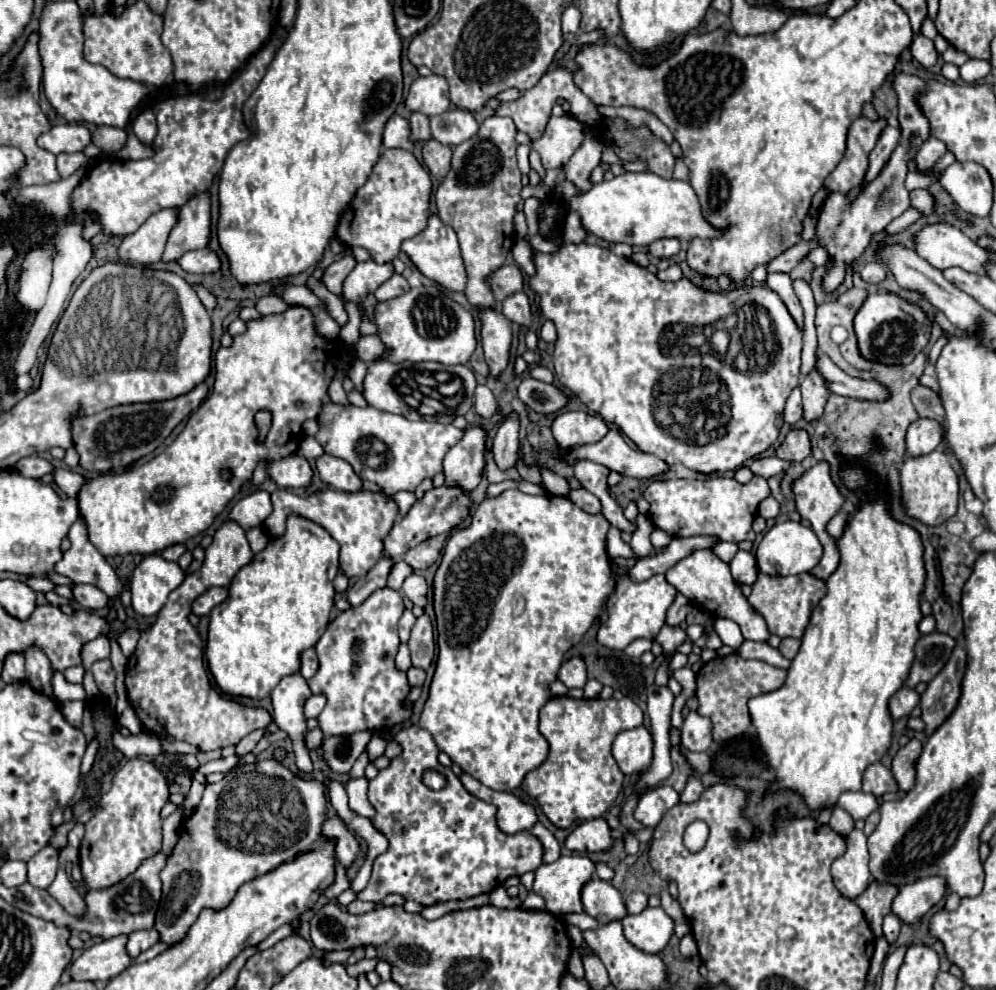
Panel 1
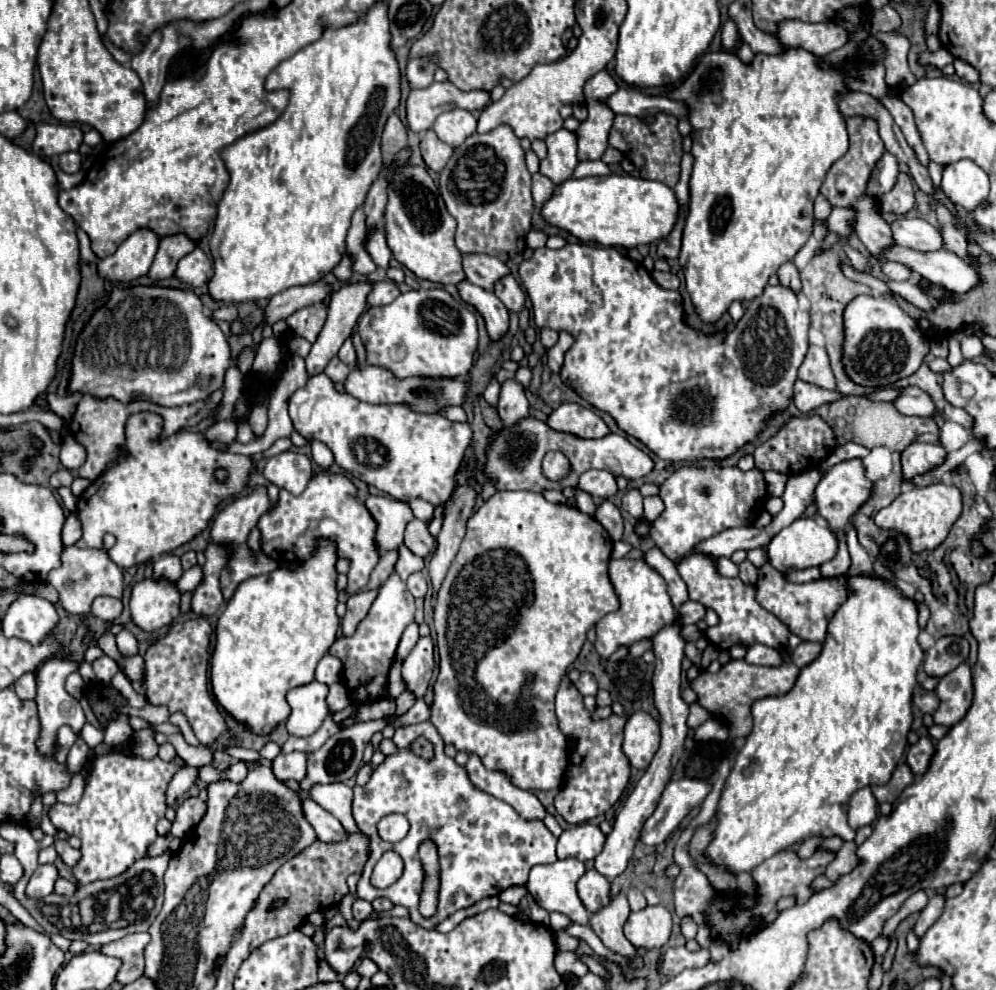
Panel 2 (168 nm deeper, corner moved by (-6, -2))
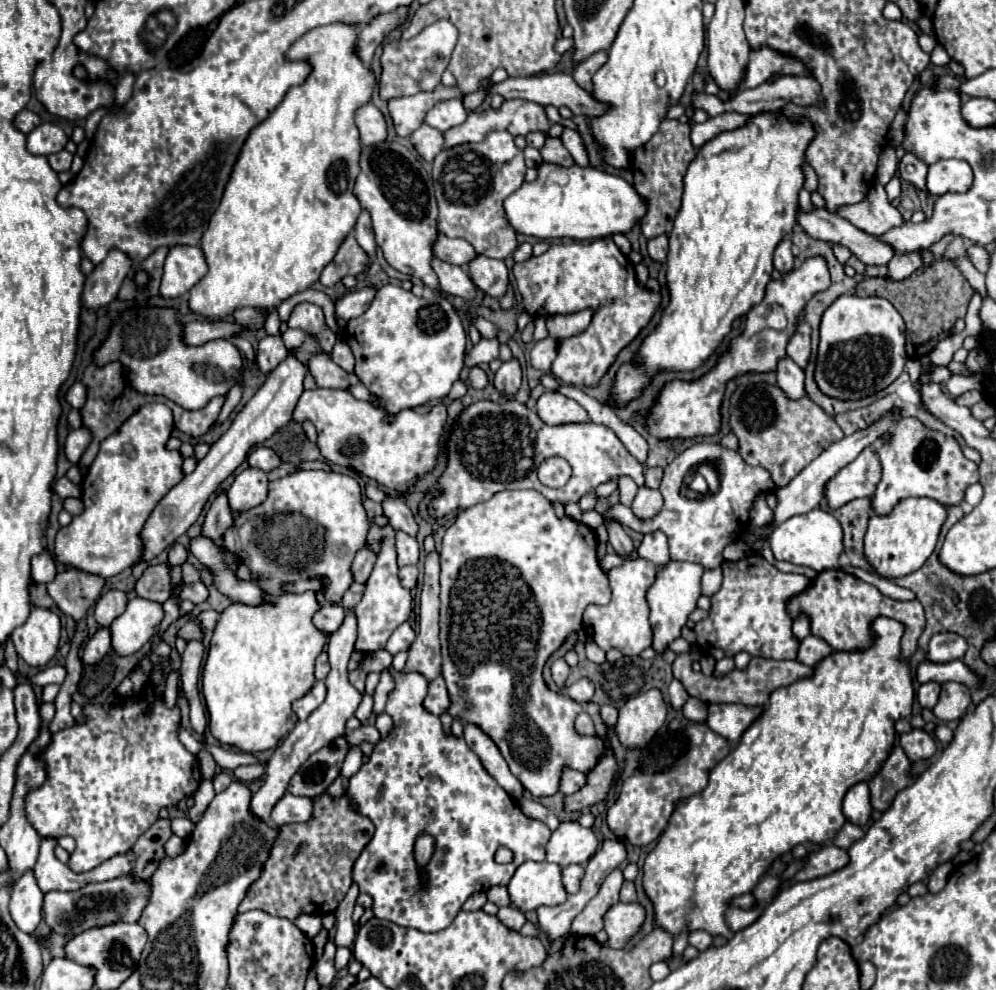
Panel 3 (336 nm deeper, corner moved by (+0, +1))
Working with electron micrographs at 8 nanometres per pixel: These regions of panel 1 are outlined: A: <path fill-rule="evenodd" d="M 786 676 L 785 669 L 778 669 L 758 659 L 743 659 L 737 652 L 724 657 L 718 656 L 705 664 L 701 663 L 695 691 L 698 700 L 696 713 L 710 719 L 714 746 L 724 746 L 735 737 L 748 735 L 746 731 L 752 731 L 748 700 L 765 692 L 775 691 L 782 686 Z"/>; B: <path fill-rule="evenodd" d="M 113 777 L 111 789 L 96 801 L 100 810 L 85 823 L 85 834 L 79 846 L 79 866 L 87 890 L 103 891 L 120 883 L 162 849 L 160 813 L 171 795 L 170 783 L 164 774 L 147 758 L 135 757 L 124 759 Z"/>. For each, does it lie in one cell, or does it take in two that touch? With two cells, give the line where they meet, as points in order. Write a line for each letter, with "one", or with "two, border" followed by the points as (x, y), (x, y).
A: one
B: one

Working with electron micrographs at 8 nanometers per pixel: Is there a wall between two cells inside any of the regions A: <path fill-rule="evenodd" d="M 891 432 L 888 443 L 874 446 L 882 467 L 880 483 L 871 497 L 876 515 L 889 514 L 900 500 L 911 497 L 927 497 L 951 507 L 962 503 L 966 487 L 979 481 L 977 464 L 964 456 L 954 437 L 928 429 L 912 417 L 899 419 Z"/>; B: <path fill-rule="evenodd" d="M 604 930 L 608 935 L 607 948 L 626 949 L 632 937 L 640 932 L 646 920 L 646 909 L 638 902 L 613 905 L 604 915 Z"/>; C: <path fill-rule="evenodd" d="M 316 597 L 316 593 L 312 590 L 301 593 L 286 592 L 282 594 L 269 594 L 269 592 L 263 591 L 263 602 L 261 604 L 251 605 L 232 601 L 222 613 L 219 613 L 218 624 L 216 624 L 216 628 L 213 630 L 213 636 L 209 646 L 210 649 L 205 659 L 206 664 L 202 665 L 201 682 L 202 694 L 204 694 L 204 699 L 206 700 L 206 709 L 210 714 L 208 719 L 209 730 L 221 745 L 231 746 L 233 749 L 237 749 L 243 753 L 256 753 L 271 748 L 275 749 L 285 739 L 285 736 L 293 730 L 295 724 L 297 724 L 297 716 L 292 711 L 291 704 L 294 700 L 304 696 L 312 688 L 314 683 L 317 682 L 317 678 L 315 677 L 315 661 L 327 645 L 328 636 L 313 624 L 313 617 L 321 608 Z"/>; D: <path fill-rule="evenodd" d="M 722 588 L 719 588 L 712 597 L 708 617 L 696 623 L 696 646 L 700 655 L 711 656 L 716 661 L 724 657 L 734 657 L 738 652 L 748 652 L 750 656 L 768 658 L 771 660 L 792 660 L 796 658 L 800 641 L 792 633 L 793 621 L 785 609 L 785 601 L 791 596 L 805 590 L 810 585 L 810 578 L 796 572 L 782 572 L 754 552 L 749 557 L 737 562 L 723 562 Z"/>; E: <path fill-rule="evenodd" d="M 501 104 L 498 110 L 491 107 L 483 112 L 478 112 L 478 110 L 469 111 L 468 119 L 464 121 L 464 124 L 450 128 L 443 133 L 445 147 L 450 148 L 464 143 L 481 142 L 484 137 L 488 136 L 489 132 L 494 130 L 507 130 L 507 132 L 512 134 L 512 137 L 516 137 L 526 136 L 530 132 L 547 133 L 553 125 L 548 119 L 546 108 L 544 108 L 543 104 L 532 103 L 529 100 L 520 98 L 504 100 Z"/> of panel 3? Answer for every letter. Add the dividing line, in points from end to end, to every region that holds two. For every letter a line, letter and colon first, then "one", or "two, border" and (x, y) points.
A: one
B: one
C: one
D: one
E: one

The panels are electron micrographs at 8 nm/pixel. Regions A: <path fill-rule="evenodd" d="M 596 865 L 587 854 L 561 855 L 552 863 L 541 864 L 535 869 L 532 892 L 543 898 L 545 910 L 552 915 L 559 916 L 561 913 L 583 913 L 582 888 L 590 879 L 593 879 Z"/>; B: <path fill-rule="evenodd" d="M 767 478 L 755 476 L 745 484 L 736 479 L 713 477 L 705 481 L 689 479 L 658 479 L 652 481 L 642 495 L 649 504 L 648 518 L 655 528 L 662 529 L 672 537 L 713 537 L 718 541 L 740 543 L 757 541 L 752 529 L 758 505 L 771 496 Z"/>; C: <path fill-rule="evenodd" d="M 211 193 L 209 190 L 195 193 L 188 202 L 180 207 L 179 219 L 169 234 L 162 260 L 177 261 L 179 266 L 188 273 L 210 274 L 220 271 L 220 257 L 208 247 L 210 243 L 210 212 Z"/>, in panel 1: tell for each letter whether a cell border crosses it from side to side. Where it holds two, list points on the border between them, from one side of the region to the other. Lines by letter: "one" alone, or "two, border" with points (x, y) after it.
A: one
B: one
C: two, border (207, 247), (188, 250), (177, 262)

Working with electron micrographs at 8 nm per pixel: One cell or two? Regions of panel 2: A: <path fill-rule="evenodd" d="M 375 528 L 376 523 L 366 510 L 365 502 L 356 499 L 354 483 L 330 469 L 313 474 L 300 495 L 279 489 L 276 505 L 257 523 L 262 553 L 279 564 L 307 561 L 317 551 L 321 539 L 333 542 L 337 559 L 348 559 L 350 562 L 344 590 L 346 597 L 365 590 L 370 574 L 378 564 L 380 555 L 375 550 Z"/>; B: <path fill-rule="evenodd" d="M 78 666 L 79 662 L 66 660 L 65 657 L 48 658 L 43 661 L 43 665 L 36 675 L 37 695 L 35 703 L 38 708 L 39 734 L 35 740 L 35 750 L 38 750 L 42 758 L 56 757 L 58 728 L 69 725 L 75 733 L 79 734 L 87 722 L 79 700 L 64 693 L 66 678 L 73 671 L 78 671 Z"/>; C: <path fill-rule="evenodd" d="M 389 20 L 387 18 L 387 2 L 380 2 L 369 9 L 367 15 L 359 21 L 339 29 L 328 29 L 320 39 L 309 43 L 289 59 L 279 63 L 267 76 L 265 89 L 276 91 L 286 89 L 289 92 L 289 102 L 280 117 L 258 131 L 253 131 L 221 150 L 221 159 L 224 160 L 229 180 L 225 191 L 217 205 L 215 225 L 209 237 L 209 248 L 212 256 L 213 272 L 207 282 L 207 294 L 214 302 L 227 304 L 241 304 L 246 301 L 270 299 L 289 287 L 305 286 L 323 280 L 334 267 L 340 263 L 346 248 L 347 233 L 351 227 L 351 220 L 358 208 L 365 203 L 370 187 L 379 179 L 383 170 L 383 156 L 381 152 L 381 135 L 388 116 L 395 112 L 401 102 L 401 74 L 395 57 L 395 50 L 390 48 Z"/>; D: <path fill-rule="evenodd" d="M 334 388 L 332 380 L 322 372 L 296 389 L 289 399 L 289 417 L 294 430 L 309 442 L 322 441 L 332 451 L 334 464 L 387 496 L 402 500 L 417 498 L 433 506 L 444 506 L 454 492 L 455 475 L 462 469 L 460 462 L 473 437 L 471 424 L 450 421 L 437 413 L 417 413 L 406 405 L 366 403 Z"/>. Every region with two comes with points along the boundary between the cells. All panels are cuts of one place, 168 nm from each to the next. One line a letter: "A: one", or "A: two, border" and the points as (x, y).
A: one
B: one
C: one
D: one

